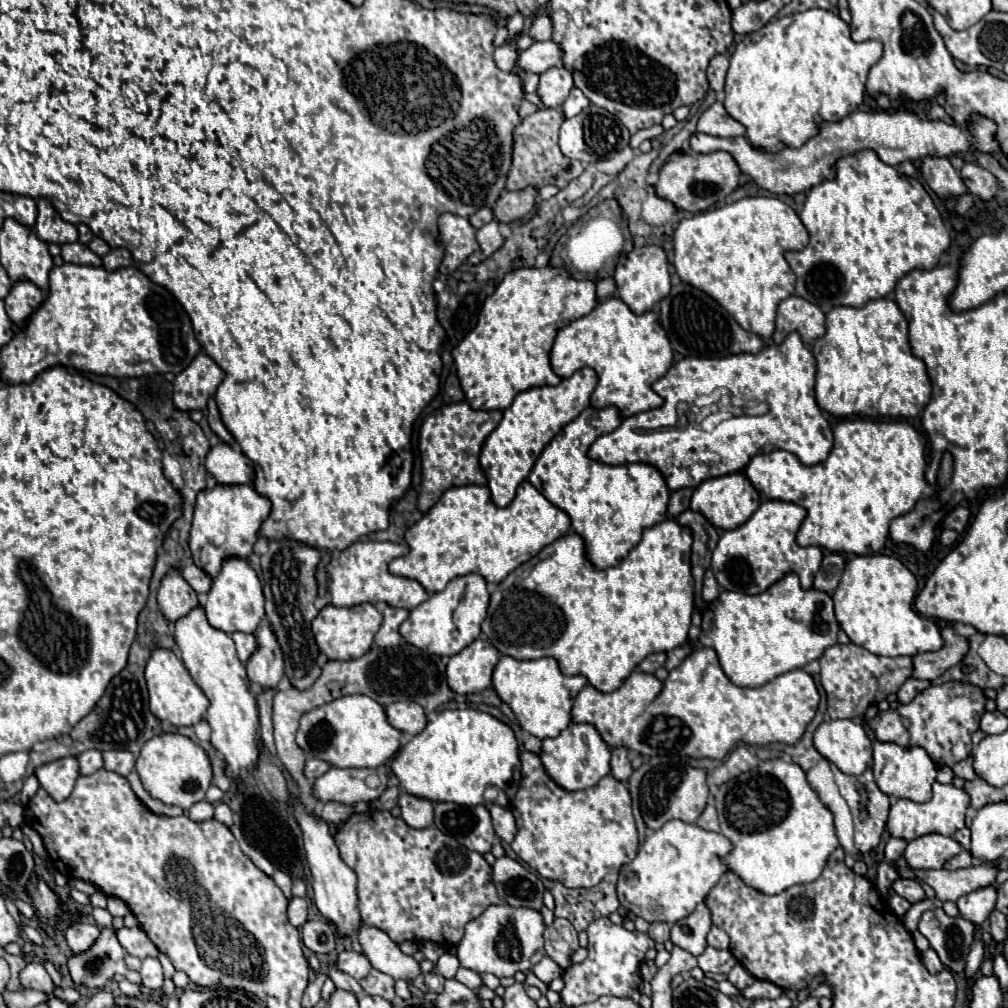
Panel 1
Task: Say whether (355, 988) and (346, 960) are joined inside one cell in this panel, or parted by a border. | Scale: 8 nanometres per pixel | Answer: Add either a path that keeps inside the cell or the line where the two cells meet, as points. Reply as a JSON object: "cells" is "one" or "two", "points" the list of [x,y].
{"cells":"two","points":[[332,962],[335,964],[335,967],[340,972],[347,973],[347,975],[351,975],[351,977],[354,977],[357,981],[359,981]]}

